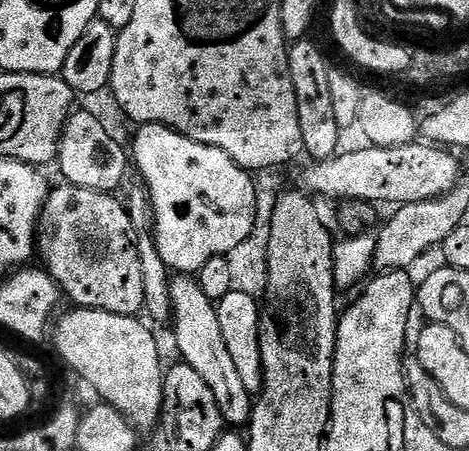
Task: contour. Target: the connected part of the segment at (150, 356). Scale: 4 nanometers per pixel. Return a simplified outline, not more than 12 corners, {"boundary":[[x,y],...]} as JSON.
{"boundary":[[72,308],[67,368],[139,431],[160,426],[165,363],[139,317]]}

